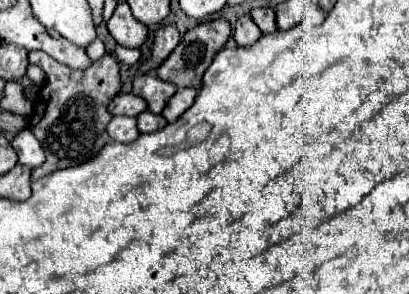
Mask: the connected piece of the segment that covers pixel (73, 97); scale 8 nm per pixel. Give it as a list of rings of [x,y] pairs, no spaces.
[[[29,52],[29,62],[41,66],[45,72],[45,84],[37,92],[33,114],[29,118],[29,130],[45,148],[43,166],[37,166],[31,174],[31,180],[39,180],[55,170],[91,160],[109,142],[107,132],[103,132],[103,122],[109,124],[111,120],[107,104],[121,90],[121,80],[117,60],[111,54],[105,54],[83,72],[69,70],[65,64],[59,64],[45,52]]]

